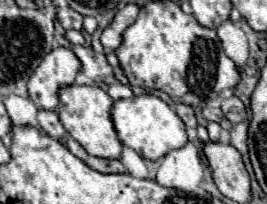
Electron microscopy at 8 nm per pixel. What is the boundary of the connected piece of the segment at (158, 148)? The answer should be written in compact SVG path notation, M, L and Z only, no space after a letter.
M152 94L118 100L112 108L112 120L122 144L136 150L144 160L158 160L166 156L170 150L182 148L188 142L186 126L178 118L178 114L166 102L162 102Z

